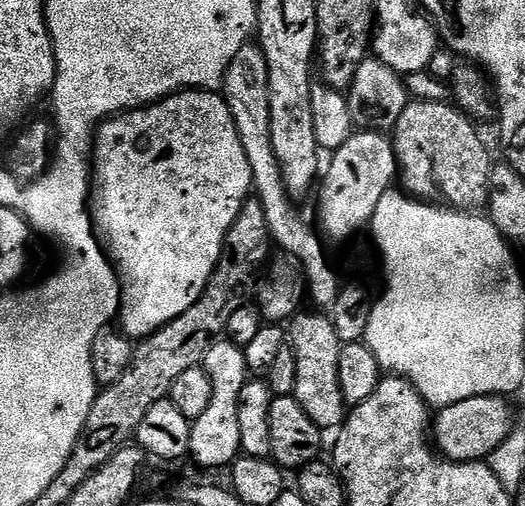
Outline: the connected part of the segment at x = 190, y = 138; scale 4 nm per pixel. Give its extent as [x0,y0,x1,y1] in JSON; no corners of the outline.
[89,91,253,341]

